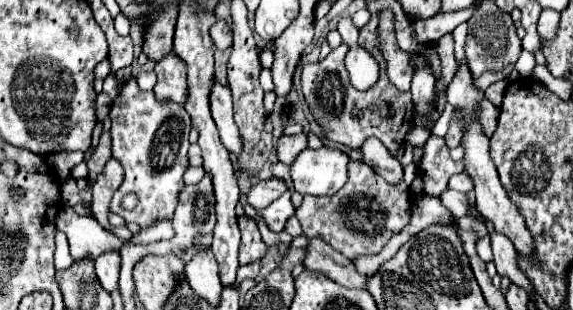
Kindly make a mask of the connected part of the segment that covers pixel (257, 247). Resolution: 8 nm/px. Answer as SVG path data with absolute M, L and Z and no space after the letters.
M239 215L239 231L241 231L241 249L239 249L239 265L249 265L253 261L263 259L267 245L261 239L261 233L255 221L247 215Z

